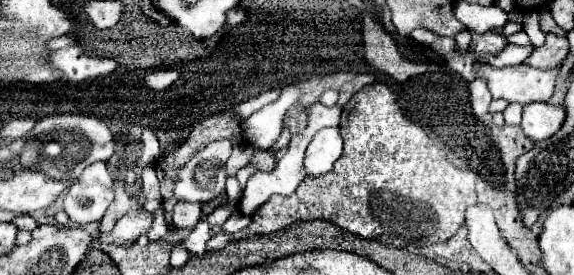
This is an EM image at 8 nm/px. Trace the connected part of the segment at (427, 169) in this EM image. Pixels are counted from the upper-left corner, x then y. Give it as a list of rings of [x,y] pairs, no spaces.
[[[372,83],[358,91],[342,109],[340,131],[344,139],[344,153],[336,161],[334,169],[326,177],[306,179],[290,197],[270,197],[260,211],[252,217],[252,223],[238,233],[218,233],[214,235],[206,249],[222,249],[226,243],[248,237],[274,233],[282,227],[288,227],[296,221],[310,219],[328,219],[338,223],[340,229],[360,235],[364,239],[378,239],[394,247],[422,247],[438,241],[448,241],[464,225],[464,211],[470,203],[476,203],[476,175],[466,169],[456,169],[444,155],[444,151],[434,145],[422,127],[406,119],[396,105],[392,91],[384,83]]]

